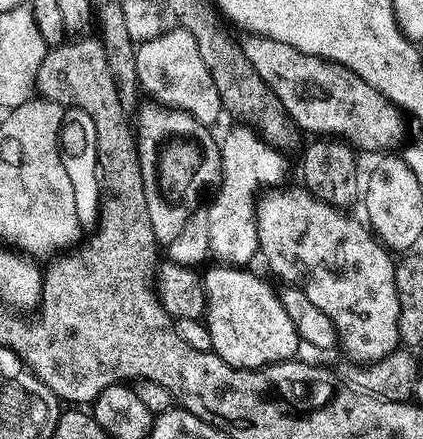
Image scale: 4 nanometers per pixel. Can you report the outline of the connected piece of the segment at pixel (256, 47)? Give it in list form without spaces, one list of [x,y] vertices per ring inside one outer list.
[[[245,34],[240,44],[243,55],[248,63],[258,74],[263,83],[276,100],[283,105],[283,109],[292,119],[293,123],[301,131],[308,131],[322,137],[337,137],[350,143],[353,148],[366,151],[376,151],[388,146],[396,137],[398,117],[400,117],[395,104],[372,86],[366,85],[364,81],[351,72],[320,59],[316,55],[302,54],[294,49],[292,45],[285,42],[275,41],[266,35]]]

